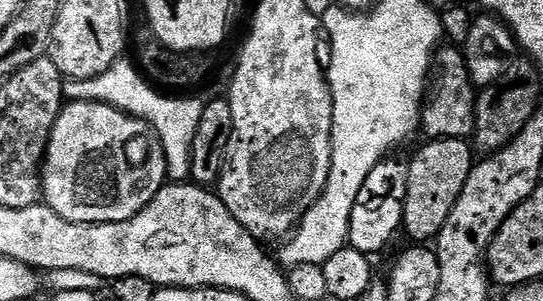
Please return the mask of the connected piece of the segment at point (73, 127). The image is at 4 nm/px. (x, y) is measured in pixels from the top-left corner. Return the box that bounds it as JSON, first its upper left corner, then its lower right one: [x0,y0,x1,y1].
[42,101,167,224]

